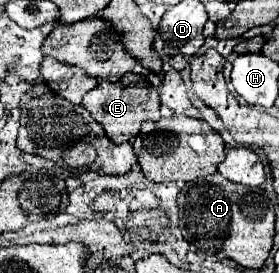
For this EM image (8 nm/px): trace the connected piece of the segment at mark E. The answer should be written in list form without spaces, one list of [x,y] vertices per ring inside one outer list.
[[[127,72],[117,82],[99,82],[91,92],[87,92],[83,96],[81,104],[103,126],[105,134],[115,144],[123,144],[123,142],[135,138],[139,134],[139,128],[143,122],[159,120],[159,94],[157,94],[155,86],[145,82],[145,78],[135,72]]]

